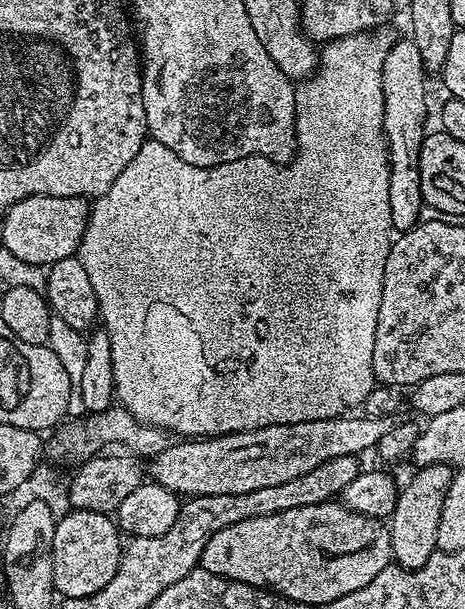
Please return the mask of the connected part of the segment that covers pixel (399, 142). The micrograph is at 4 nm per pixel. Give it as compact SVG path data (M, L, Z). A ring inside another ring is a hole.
M409 38L398 39L391 45L381 70L381 90L384 94L384 131L389 154L388 204L391 207L391 229L404 233L421 217L424 201L420 186L419 158L426 135L428 74L420 50Z

